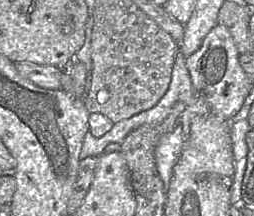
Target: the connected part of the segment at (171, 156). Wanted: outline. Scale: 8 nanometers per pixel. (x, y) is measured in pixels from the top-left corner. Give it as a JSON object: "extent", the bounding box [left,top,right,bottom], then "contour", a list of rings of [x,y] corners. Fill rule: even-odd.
{"extent":[155,121,183,193],"contour":[[[179,121],[171,132],[161,135],[155,148],[156,167],[164,183],[166,193],[173,175],[173,167],[179,159],[183,146],[182,124]]]}

